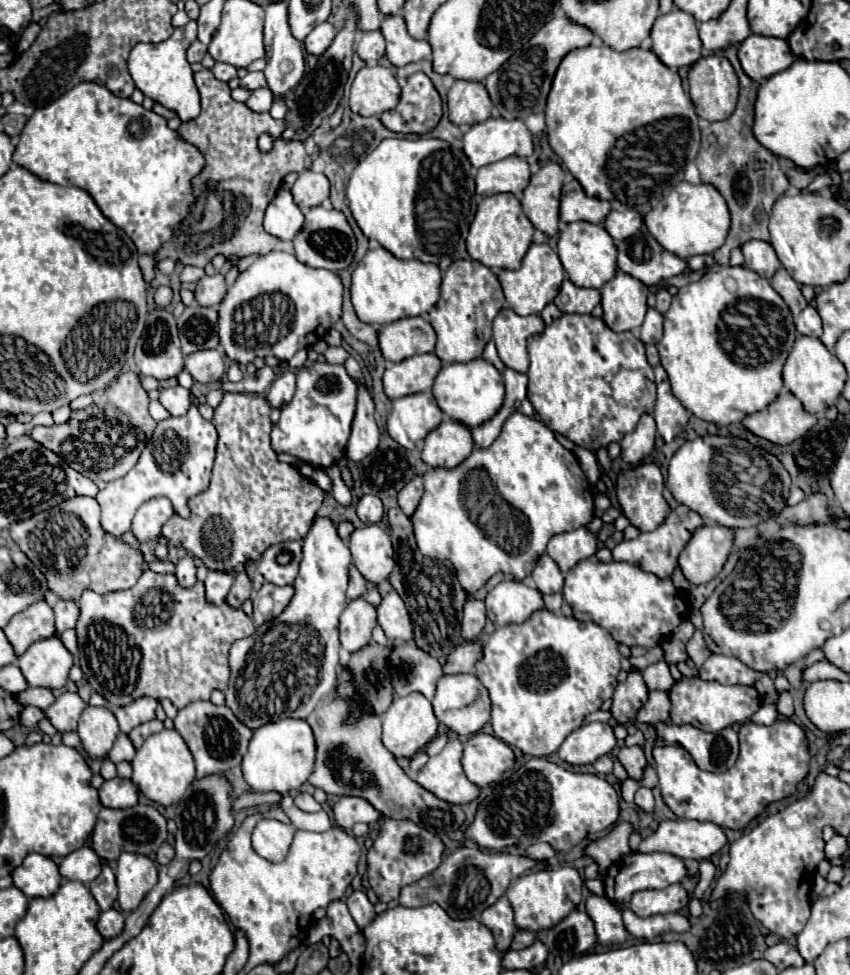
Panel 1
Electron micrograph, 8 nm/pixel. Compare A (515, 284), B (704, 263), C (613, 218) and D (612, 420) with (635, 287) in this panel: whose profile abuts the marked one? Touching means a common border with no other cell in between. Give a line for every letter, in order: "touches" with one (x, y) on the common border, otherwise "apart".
A: apart
B: apart
C: apart
D: touches (612, 329)

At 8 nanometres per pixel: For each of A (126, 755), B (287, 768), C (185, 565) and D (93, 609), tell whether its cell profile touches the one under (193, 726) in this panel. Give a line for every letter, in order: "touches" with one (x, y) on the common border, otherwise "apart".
A: apart
B: touches (247, 748)
C: apart
D: touches (194, 701)

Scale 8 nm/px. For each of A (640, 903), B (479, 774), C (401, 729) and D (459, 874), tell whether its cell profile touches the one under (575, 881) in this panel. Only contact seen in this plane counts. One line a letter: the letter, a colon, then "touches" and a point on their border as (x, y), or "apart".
A: apart
B: apart
C: apart
D: touches (515, 879)

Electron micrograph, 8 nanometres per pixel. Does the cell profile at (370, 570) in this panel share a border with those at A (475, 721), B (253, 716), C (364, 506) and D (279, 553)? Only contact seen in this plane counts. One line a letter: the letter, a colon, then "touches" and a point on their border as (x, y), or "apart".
A: apart
B: touches (350, 552)
C: touches (373, 523)
D: apart

